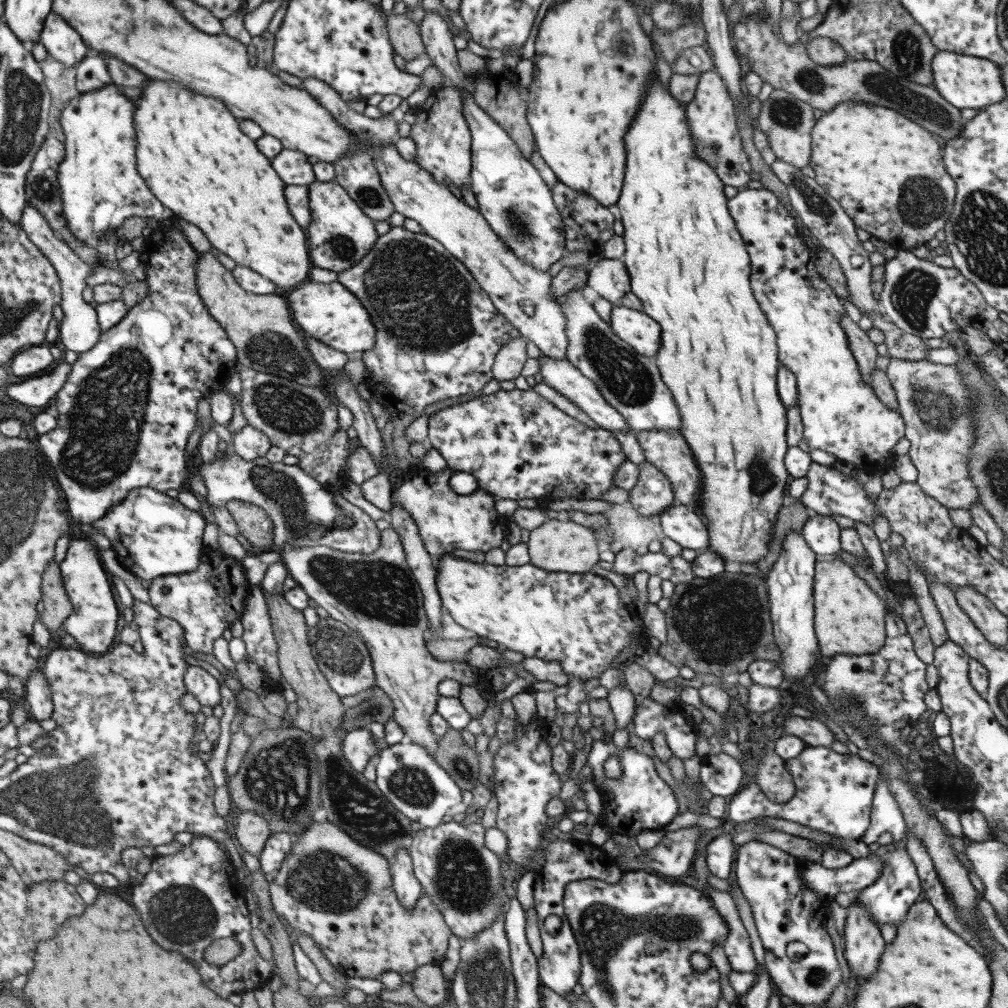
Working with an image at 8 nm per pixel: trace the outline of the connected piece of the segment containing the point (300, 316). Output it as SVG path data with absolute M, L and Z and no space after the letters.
M308 279L296 285L285 295L292 322L301 334L314 338L333 350L357 355L371 350L375 342L375 327L360 300L339 281L317 283Z

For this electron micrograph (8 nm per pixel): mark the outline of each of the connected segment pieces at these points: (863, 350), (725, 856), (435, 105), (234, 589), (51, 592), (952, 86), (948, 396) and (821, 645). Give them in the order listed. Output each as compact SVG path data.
M847 316L839 319L843 332L846 334L849 350L856 360L860 376L871 386L871 372L875 370L875 345L868 339L866 332L857 327L857 323L852 322Z
M731 831L712 839L707 844L705 856L708 872L726 880L732 878L732 865L736 856L736 846L731 842L730 836Z
M440 86L431 90L427 99L413 109L415 123L411 125L409 139L415 145L415 158L412 162L431 175L439 185L449 181L456 187L469 185L471 135L463 115L463 101L460 94L451 87Z
M202 545L199 564L191 572L153 578L146 590L150 601L149 606L156 611L158 617L179 623L183 629L184 642L192 652L211 654L213 642L221 637L223 630L229 629L235 620L240 619L249 586L245 580L243 566L239 561Z
M53 560L46 566L41 578L41 623L54 635L61 628L63 620L73 612L73 607L65 595L58 564Z
M939 50L930 65L932 86L954 108L979 110L1005 99L998 66L990 60Z
M890 358L884 370L886 378L896 398L896 410L904 422L904 437L910 442L908 457L916 468L916 483L919 488L941 506L948 508L968 509L978 500L977 489L970 479L968 458L970 446L974 441L972 416L965 411L965 400L972 396L974 390L963 382L963 374L959 374L954 364L933 364L928 360L901 360Z
M817 557L812 587L813 627L819 654L875 654L885 642L885 616L888 610L873 590L858 578L841 559Z

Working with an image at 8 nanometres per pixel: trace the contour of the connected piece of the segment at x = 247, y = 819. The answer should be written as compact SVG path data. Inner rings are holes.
M241 811L231 835L241 851L257 857L270 835L267 819L251 811Z

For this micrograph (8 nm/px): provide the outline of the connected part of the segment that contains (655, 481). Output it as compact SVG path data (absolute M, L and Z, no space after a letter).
M643 461L638 465L638 475L636 483L628 490L628 501L632 504L632 507L644 517L655 517L661 513L663 509L666 509L671 505L672 488L669 481L665 478L665 475L657 470L652 464L647 461Z

